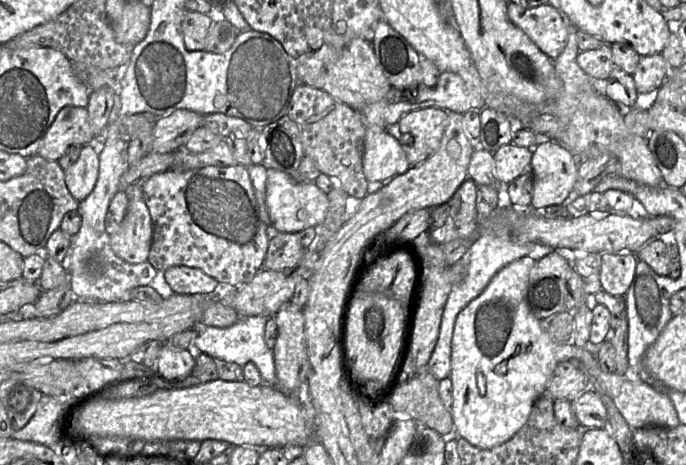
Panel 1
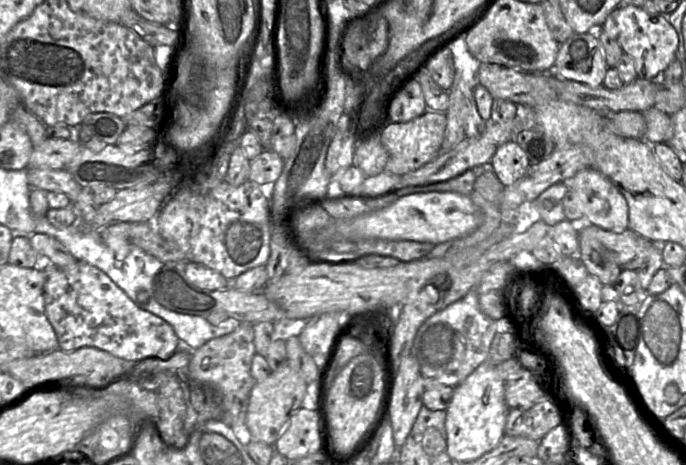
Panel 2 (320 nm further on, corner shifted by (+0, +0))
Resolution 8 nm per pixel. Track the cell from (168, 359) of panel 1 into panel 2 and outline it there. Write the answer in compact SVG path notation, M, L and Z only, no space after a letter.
M85 262L70 268L47 265L44 304L59 349L65 352L95 347L137 363L146 358L169 359L178 345L179 338L169 323L139 308L107 274Z

